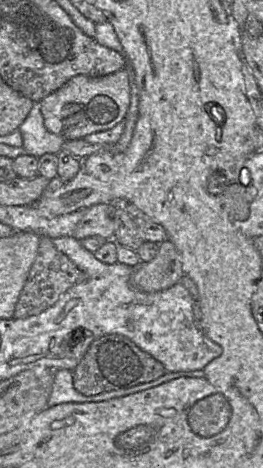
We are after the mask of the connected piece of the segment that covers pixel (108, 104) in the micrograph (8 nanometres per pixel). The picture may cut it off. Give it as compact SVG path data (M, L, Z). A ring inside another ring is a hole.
M126 67L102 77L78 75L40 102L48 131L66 141L83 139L89 134L109 130L126 118L130 106L130 81Z

